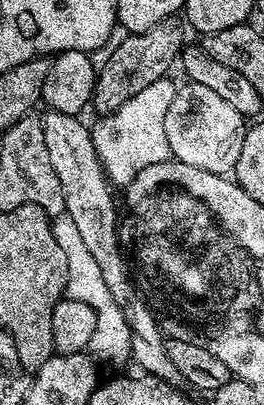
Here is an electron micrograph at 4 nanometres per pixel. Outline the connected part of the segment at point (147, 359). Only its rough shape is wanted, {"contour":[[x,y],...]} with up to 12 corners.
{"contour":[[42,115],[63,209],[129,324],[132,361],[180,387],[160,321],[135,296],[121,218],[82,117]]}

